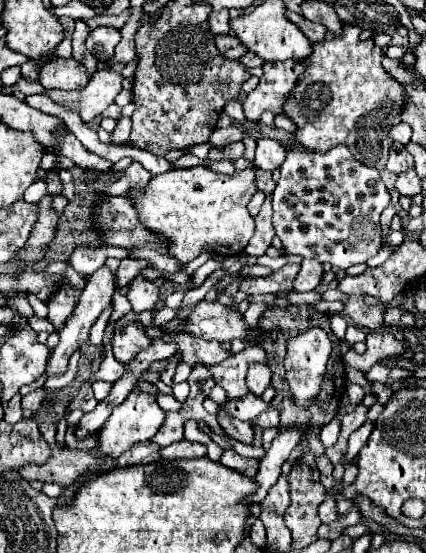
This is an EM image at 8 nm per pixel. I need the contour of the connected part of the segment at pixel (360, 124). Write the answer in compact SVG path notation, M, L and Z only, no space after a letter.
M346 25L346 31L340 37L326 35L326 41L314 43L314 53L306 61L306 71L298 77L292 95L288 95L284 103L284 115L298 127L292 133L292 143L316 151L326 153L336 145L336 141L344 141L354 157L360 157L368 167L376 167L382 175L382 181L390 193L390 205L382 213L384 233L390 231L390 221L396 215L394 205L398 203L398 191L394 187L396 173L386 169L388 151L390 151L390 125L400 123L398 111L402 111L402 91L398 91L398 83L390 79L384 83L384 67L382 67L382 51L374 45L372 39L360 41L360 29Z

